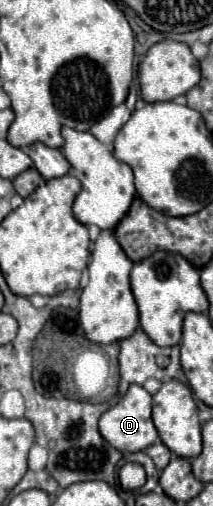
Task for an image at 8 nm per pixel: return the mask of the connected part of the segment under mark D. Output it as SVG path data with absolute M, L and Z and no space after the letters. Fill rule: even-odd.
M131 385L125 397L101 415L99 433L101 437L105 437L105 441L109 441L109 445L119 449L121 453L145 451L159 439L159 433L151 421L151 395L141 385Z

